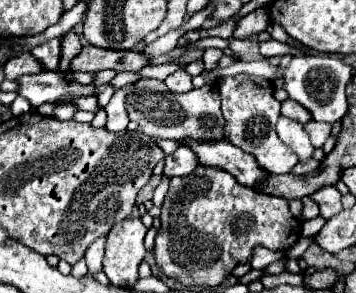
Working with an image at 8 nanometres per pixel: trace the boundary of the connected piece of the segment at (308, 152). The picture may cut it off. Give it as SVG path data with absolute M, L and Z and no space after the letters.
M280 116L278 124L276 124L276 132L278 132L280 140L284 144L288 144L300 156L300 160L310 160L312 158L314 148L310 144L310 136L304 132L300 122L294 122L290 118Z

